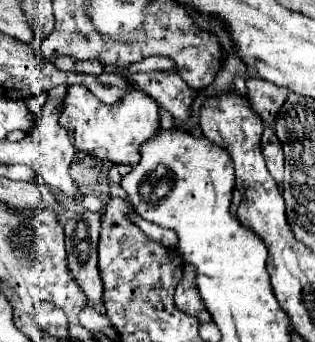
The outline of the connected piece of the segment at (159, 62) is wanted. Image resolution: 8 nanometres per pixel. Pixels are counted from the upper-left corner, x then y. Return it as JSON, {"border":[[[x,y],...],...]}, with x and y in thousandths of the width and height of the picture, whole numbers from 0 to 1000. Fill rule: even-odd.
{"border":[[[479,164],[441,181],[416,187],[410,213],[476,211],[476,208],[543,208],[556,205],[556,184],[537,170],[511,164]]]}

